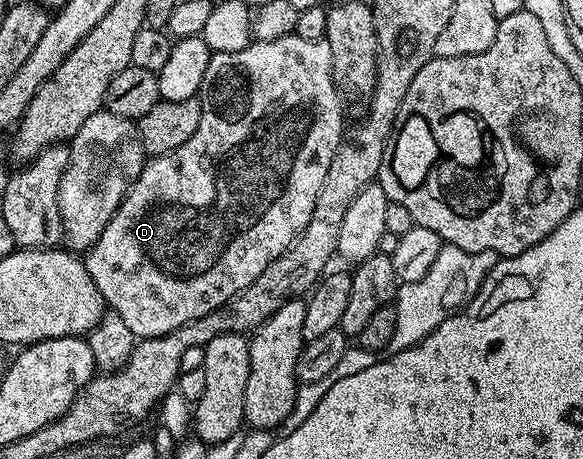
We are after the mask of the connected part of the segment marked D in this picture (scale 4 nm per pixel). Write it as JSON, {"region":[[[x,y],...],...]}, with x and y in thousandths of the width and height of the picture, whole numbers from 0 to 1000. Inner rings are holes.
{"region":[[[503,72],[482,78],[482,87],[432,89],[413,111],[364,115],[338,211],[345,227],[345,270],[338,270],[338,288],[331,288],[331,296],[324,296],[310,322],[261,342],[247,359],[245,373],[208,436],[201,462],[194,462],[187,488],[180,488],[180,505],[173,505],[173,514],[146,553],[149,590],[160,619],[166,619],[166,636],[173,636],[178,660],[197,675],[208,697],[214,697],[221,723],[228,723],[238,741],[283,732],[331,697],[345,697],[345,688],[358,688],[358,680],[379,673],[389,656],[427,627],[427,619],[434,619],[434,610],[441,610],[441,601],[448,601],[448,593],[455,593],[468,566],[482,560],[523,505],[537,471],[544,427],[551,427],[557,375],[564,375],[564,357],[571,357],[571,340],[592,298],[592,222],[571,174],[571,131],[559,87],[516,87],[516,78]]]}

